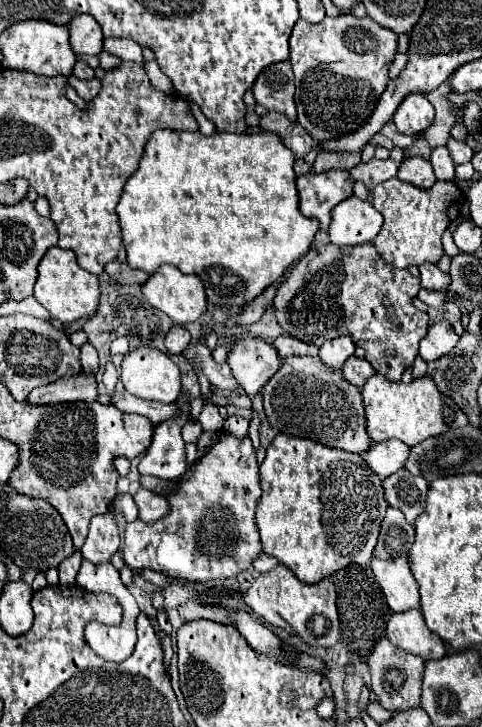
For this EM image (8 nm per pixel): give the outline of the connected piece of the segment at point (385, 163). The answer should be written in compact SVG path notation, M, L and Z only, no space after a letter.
M372 158L368 164L358 164L354 170L352 170L352 176L360 182L366 184L368 190L374 190L374 186L378 186L380 182L386 182L390 178L396 176L396 170L398 170L398 164L394 160L378 160L378 158Z

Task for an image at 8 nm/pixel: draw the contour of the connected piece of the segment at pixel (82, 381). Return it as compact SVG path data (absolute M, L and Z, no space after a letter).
M76 374L74 378L60 378L58 382L34 388L26 402L32 406L50 406L64 402L94 402L96 396L94 376Z

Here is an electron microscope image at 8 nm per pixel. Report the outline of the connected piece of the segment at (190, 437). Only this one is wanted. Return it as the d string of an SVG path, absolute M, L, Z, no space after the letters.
M189 421L183 427L181 434L185 443L195 443L202 434L202 426L198 421L195 423Z

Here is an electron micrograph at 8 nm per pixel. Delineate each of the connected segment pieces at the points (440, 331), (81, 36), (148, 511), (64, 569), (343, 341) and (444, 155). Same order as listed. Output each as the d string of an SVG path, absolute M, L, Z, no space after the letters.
M440 320L428 328L426 338L420 342L420 356L426 362L438 360L446 356L458 342L458 334L454 332L452 324L448 320Z
M78 14L68 24L70 46L76 54L100 54L102 52L102 30L90 14Z
M140 488L134 494L134 502L138 506L138 518L142 522L156 522L164 514L168 514L168 502L162 496L154 494L152 490Z
M76 550L70 558L66 558L66 562L62 562L58 566L58 572L60 572L60 584L68 584L72 586L76 582L76 574L78 574L78 568L82 564L82 554Z
M338 336L334 340L326 340L322 346L320 346L320 358L332 366L332 368L340 368L340 364L350 358L356 350L356 344L352 340L352 336Z
M440 146L440 148L434 148L432 150L432 158L430 158L432 166L434 166L434 174L438 180L448 180L452 182L456 178L456 172L454 172L454 162L450 158L450 152Z

